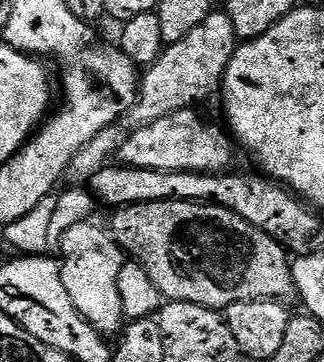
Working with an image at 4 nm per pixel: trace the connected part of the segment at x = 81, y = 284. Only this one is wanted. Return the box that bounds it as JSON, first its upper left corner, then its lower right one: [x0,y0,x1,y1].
[60,221,126,337]

